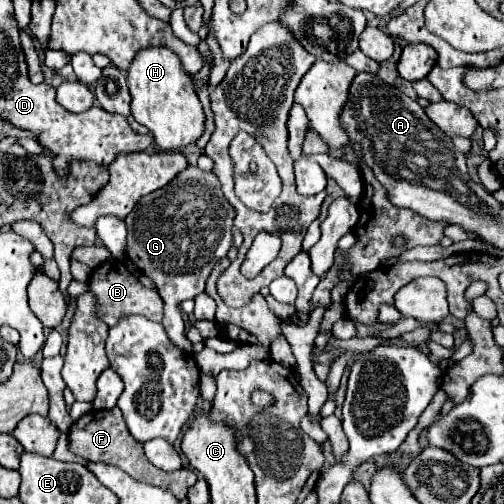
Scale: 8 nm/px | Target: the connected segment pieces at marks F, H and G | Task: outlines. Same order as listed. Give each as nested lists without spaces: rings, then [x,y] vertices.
[[[117,408],[111,410],[93,410],[89,414],[85,414],[83,418],[79,418],[69,432],[69,446],[71,452],[75,452],[77,456],[89,460],[89,462],[105,462],[105,464],[113,464],[117,468],[121,468],[123,472],[127,472],[131,478],[139,480],[139,482],[147,482],[147,484],[155,484],[155,486],[163,486],[167,490],[171,490],[177,498],[187,498],[187,490],[195,484],[197,476],[193,474],[193,470],[189,468],[181,468],[175,472],[163,472],[159,468],[155,468],[143,452],[143,444],[137,442],[135,438],[131,438],[123,416]]]
[[[149,46],[137,52],[129,70],[127,82],[131,92],[131,114],[147,126],[161,150],[179,150],[193,144],[203,134],[203,108],[193,90],[193,78],[183,70],[179,56],[167,46]]]
[[[187,166],[169,184],[143,196],[125,220],[127,256],[155,282],[164,304],[162,325],[171,342],[188,353],[193,346],[185,335],[179,304],[205,290],[215,262],[233,248],[233,218],[235,208],[223,196],[217,176],[197,166]]]

